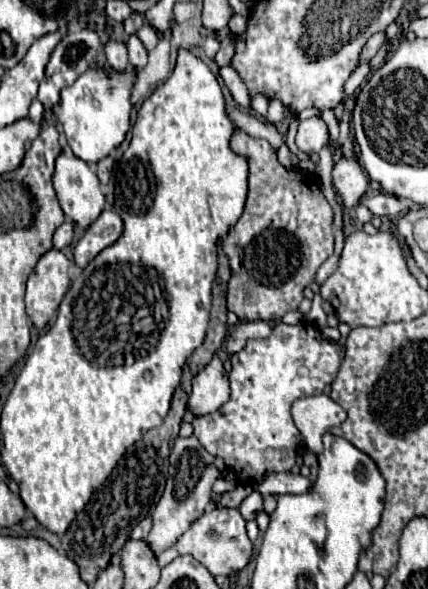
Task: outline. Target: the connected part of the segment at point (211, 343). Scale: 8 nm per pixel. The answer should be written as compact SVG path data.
M219 244L219 274L217 274L217 280L213 284L211 322L209 322L209 330L207 330L207 338L205 338L203 346L193 356L197 360L201 360L203 366L207 364L209 356L213 356L217 352L217 346L221 346L221 342L223 342L223 338L227 334L227 304L225 304L225 296L227 296L229 276L231 276L229 258L225 256L225 252L221 250L221 244Z

